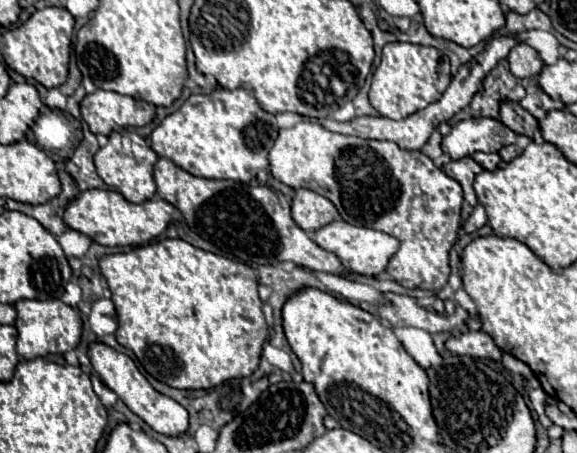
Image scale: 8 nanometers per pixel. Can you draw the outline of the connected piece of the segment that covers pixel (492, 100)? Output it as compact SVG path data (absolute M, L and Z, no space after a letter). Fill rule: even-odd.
M500 60L498 66L486 74L482 80L480 90L474 94L472 102L456 114L450 122L458 122L464 118L474 118L474 116L486 116L486 118L500 118L500 102L510 100L510 102L520 102L526 96L524 86L516 76L512 76L508 68L508 60Z

